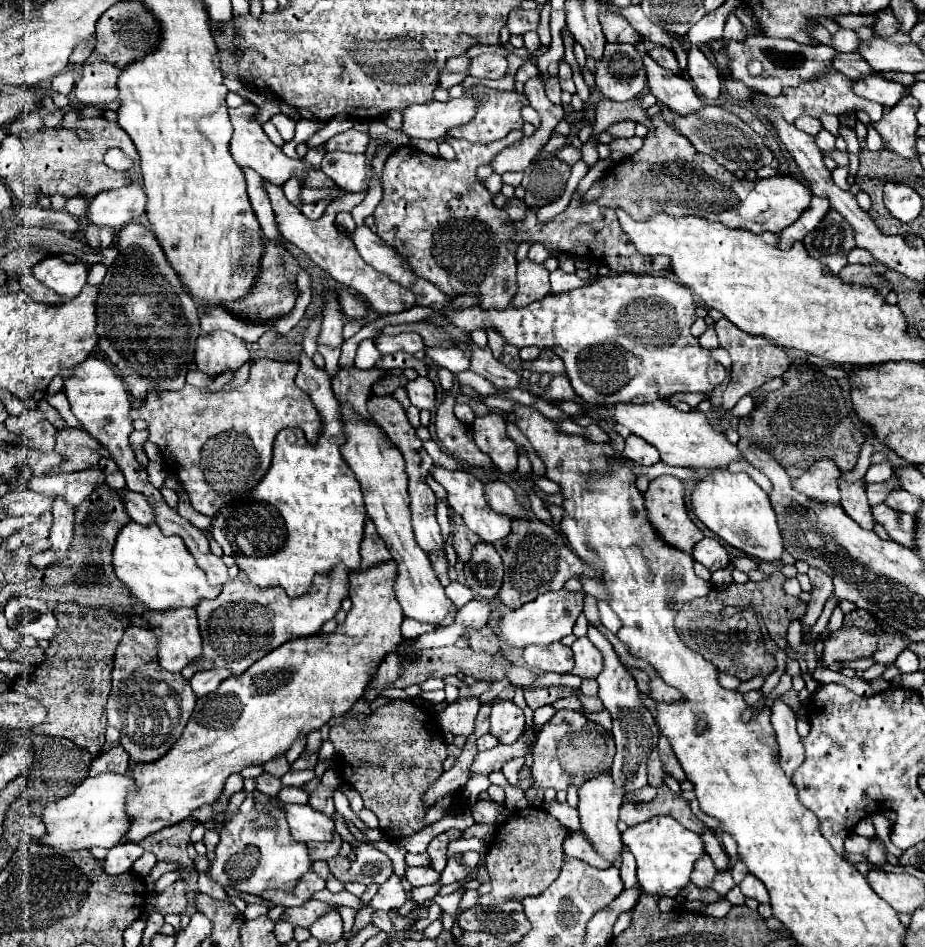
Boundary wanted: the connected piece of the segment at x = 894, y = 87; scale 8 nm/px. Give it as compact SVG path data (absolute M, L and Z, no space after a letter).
M869 73L853 81L853 91L865 99L873 99L885 107L893 107L907 91L901 83L885 79L883 73Z

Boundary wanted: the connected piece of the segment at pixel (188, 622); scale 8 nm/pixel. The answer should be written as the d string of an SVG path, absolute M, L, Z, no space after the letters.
M195 609L149 611L145 619L153 625L155 637L159 637L159 663L167 671L179 673L185 665L201 657L201 635Z

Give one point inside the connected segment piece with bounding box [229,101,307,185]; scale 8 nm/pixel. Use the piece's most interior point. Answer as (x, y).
(252, 149)

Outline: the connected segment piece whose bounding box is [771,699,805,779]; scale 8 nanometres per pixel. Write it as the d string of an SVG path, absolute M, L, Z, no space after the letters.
M777 699L771 709L771 723L773 723L775 735L777 735L781 769L791 779L795 769L805 759L805 751L803 751L801 737L797 733L797 719L795 719L793 709L789 705L785 705L781 699Z

